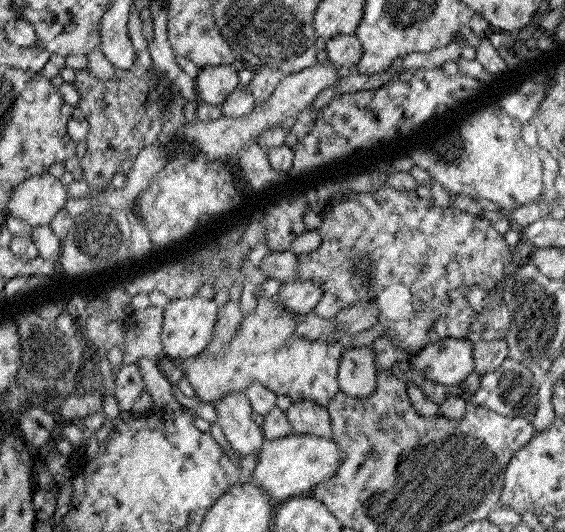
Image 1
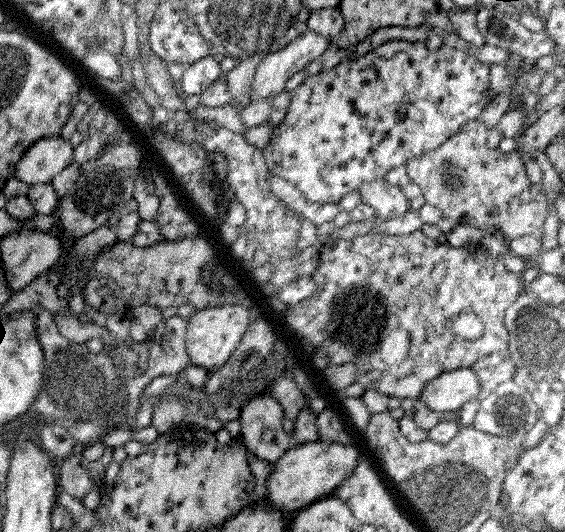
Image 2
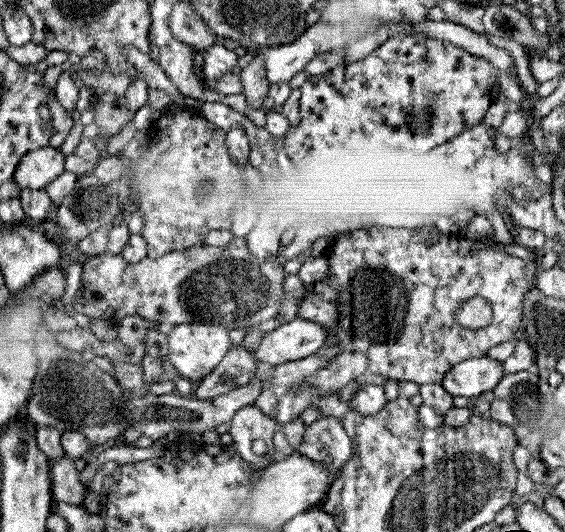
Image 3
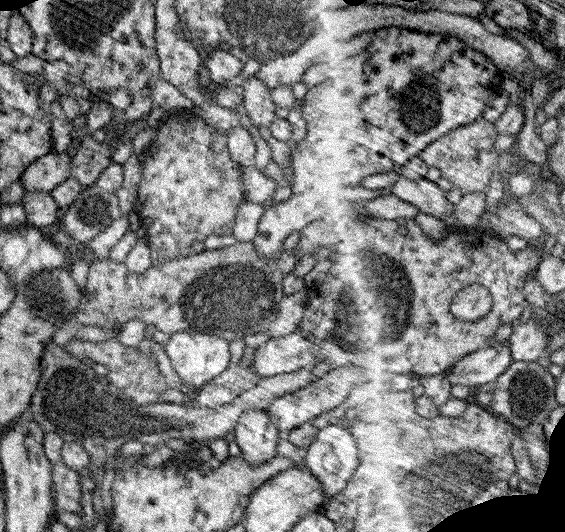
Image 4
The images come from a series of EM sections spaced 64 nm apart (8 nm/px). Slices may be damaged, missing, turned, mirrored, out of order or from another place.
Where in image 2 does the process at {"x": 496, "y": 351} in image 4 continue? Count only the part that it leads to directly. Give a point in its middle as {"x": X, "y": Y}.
{"x": 449, "y": 391}

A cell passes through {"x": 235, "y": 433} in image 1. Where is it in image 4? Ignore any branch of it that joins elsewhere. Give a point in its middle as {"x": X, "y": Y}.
{"x": 257, "y": 437}

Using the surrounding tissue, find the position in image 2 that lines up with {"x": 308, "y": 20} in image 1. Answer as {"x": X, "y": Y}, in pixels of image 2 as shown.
{"x": 289, "y": 1}

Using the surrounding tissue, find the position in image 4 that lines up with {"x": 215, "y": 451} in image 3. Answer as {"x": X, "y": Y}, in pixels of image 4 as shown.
{"x": 215, "y": 459}

